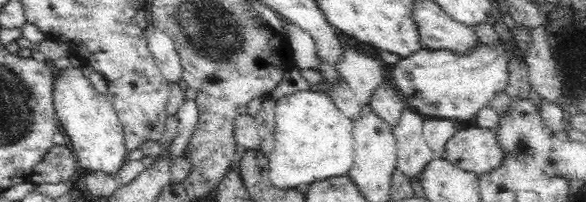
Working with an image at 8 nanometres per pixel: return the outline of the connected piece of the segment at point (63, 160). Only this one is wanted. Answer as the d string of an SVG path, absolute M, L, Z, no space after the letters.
M54 145L48 154L35 166L29 182L39 184L62 184L70 182L76 174L77 162L72 150L65 145Z

